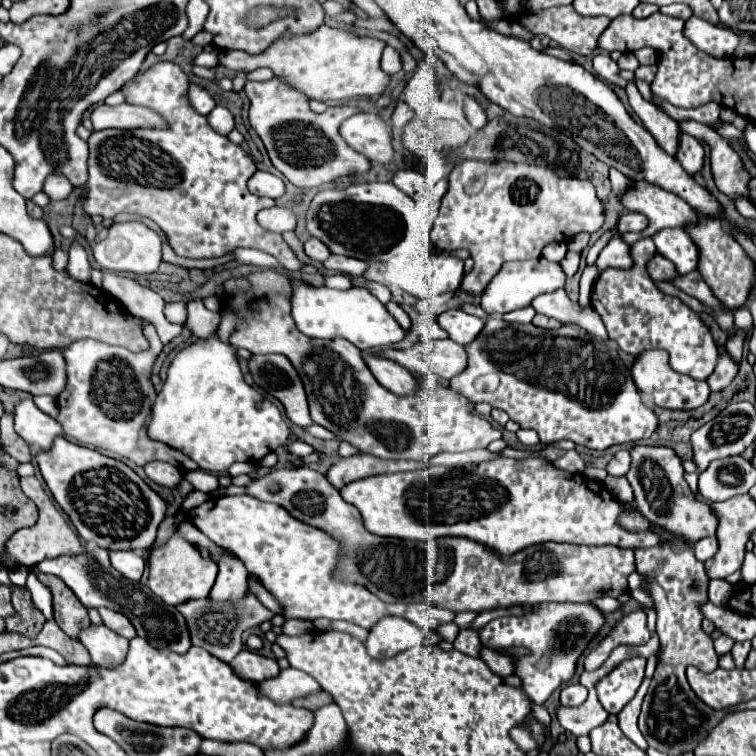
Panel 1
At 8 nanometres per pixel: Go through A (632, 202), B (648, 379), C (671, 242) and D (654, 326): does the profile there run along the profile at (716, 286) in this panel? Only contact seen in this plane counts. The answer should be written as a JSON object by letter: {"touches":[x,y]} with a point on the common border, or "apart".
{"A":{"touches":[695,224]},"B":"apart","C":{"touches":[697,247]},"D":"apart"}

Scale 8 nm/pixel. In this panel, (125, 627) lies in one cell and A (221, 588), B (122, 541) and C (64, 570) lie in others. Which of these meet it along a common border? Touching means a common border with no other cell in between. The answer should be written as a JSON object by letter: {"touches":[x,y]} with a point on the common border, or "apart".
{"A":"apart","B":"apart","C":{"touches":[123,615]}}

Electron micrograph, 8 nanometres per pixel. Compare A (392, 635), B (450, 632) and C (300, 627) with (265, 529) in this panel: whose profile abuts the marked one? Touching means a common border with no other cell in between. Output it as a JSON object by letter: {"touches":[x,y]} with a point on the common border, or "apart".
{"A":{"touches":[401,617]},"B":{"touches":[442,624]},"C":{"touches":[299,619]}}

